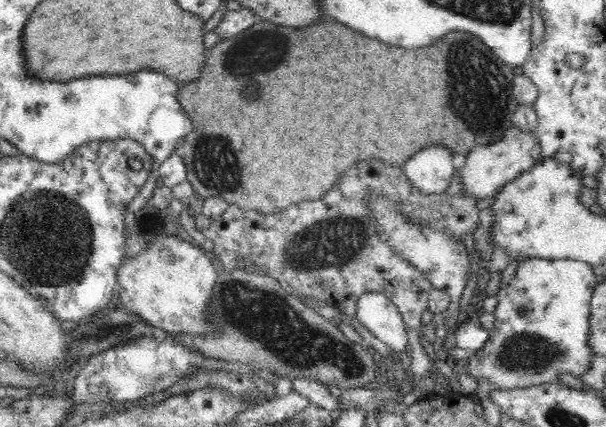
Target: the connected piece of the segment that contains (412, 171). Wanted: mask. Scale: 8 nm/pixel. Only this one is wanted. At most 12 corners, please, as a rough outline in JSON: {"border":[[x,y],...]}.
{"border":[[429,146],[403,172],[423,194],[445,192],[456,174],[453,153]]}

